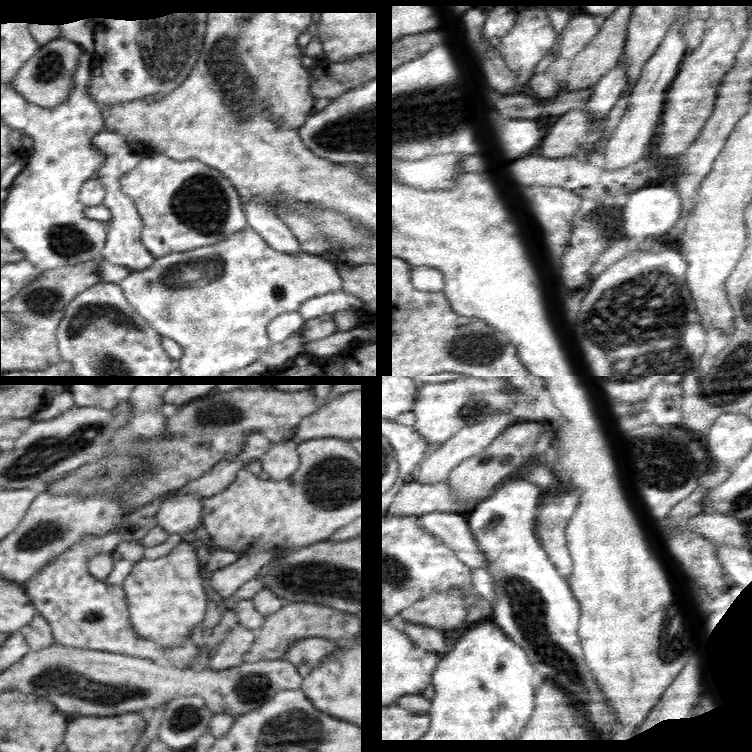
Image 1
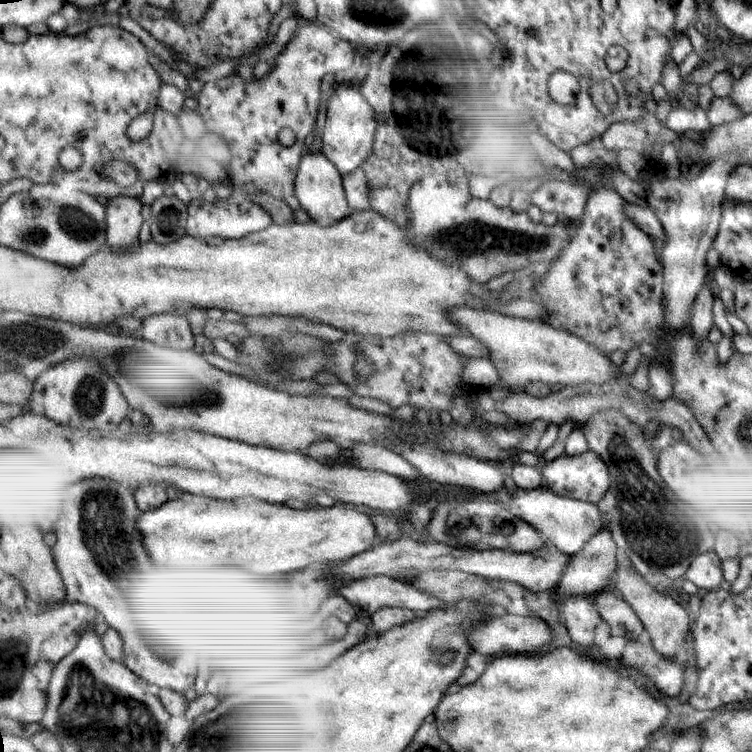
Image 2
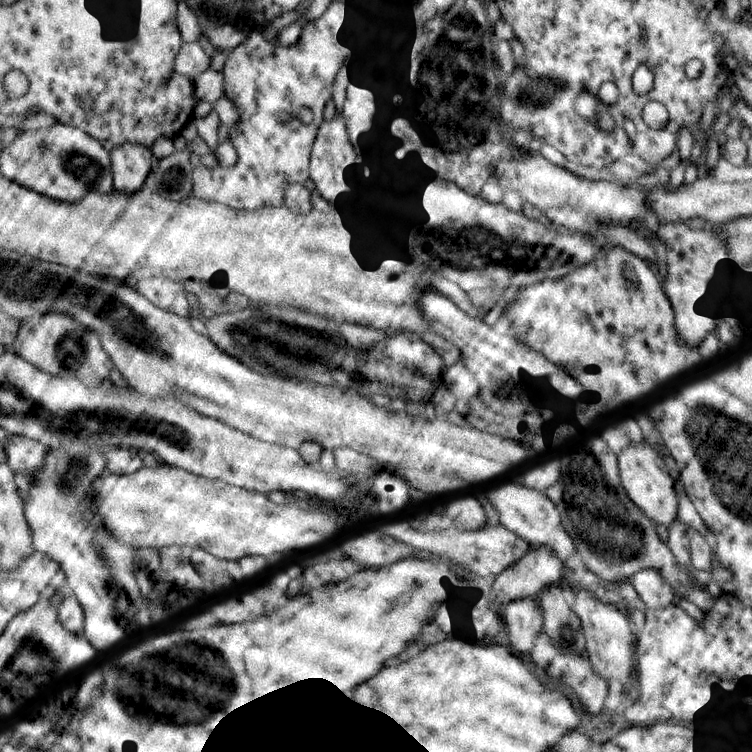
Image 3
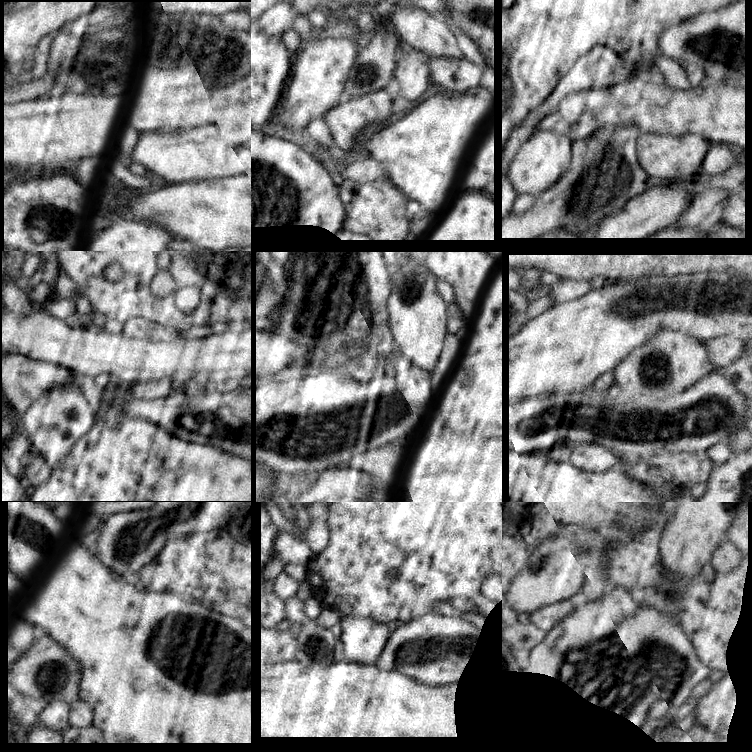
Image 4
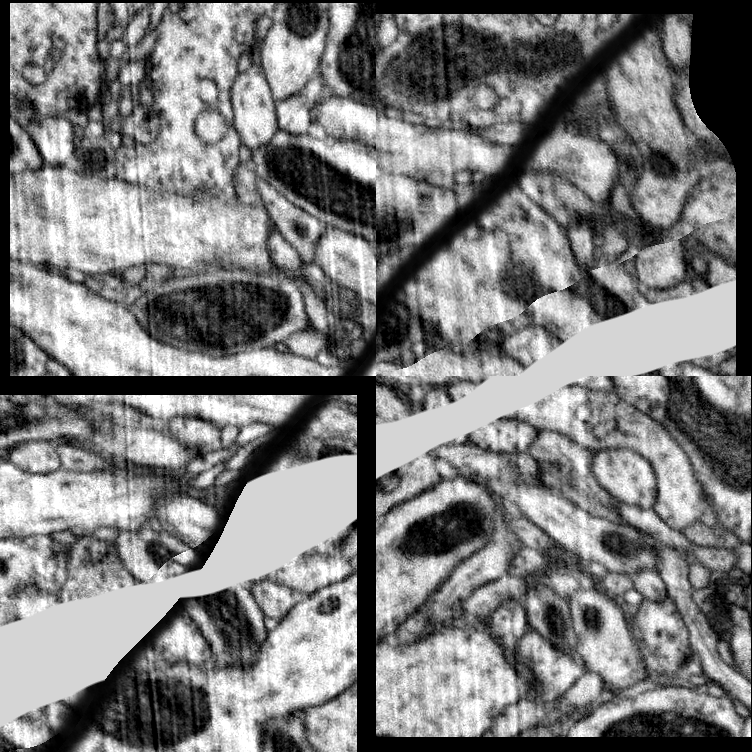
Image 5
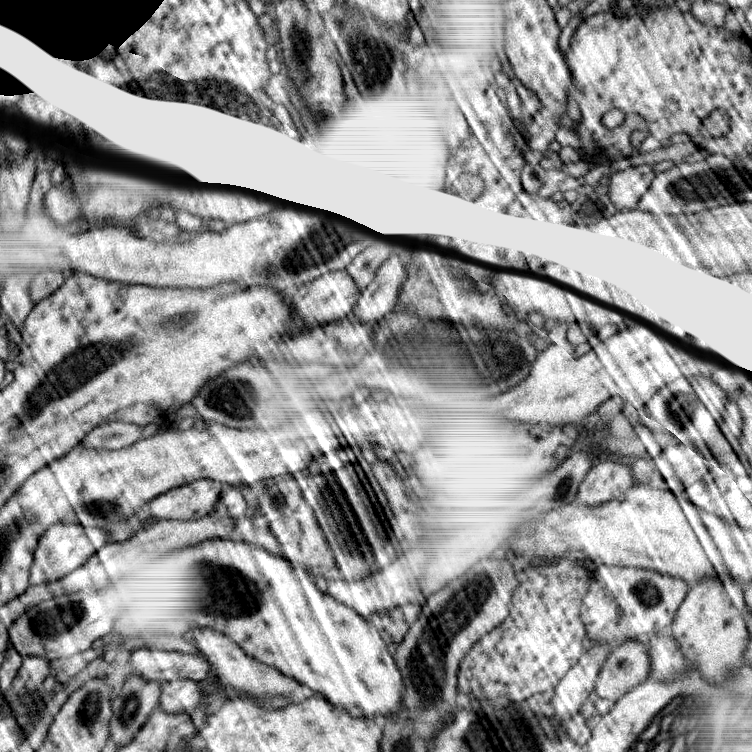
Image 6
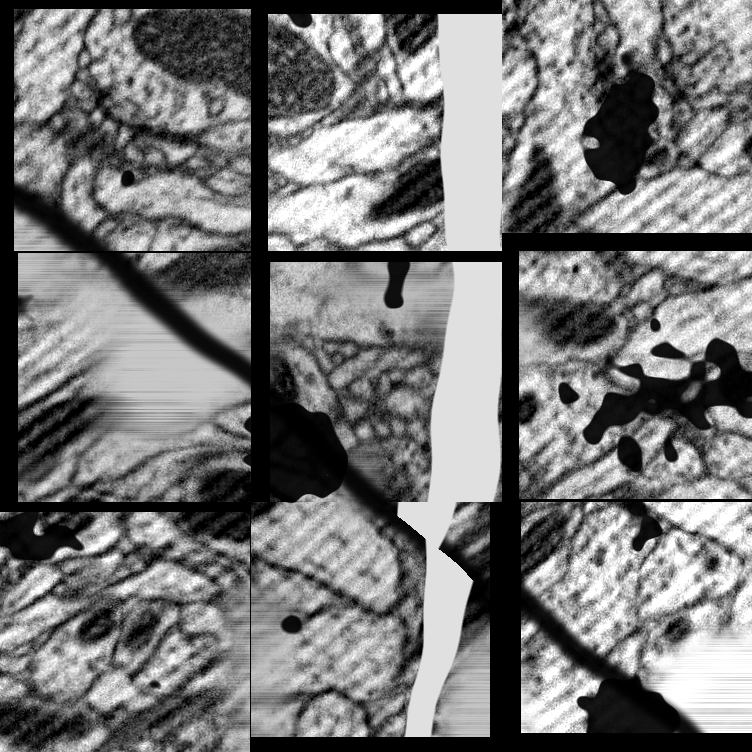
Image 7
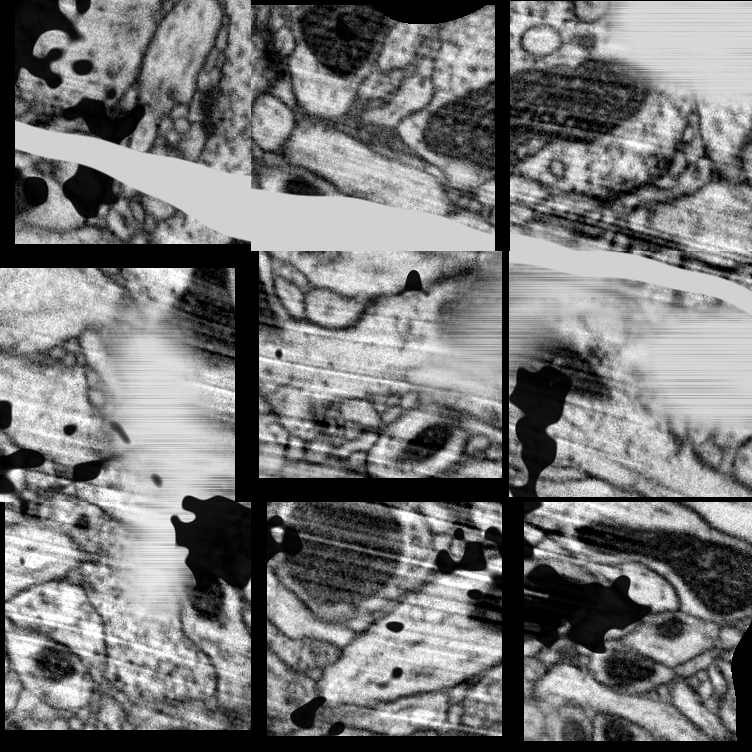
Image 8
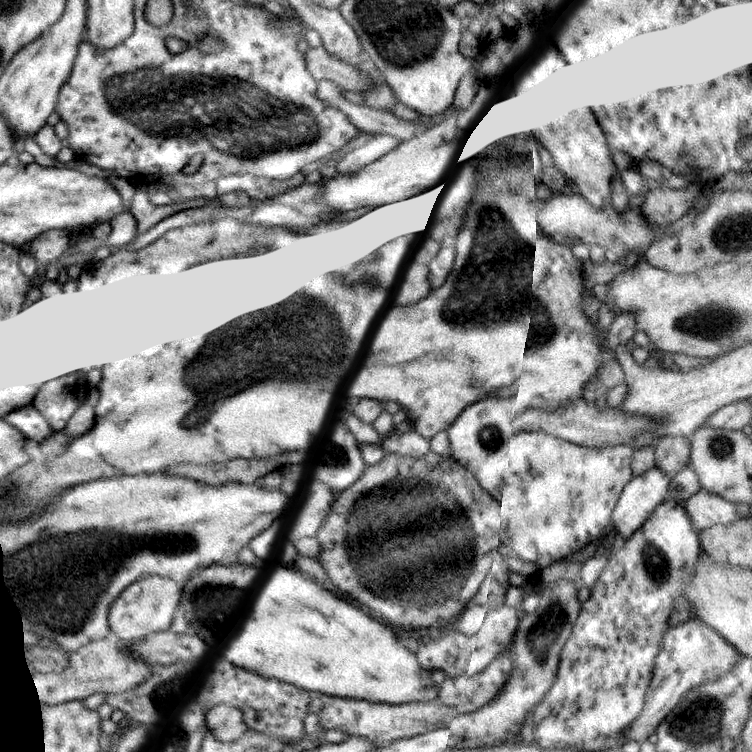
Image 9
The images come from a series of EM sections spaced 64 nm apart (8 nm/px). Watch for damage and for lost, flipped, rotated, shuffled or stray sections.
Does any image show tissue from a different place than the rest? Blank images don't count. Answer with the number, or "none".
1

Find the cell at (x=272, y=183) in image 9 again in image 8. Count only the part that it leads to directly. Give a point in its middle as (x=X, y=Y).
(x=518, y=189)

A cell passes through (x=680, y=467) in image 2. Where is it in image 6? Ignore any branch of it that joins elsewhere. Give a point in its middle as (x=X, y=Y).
(x=59, y=550)

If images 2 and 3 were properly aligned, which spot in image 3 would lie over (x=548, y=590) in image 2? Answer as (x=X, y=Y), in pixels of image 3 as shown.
(x=492, y=574)

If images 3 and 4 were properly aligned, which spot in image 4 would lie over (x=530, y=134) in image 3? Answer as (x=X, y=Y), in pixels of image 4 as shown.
(x=235, y=310)

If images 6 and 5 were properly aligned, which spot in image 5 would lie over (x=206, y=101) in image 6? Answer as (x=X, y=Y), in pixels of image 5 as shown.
(x=426, y=61)

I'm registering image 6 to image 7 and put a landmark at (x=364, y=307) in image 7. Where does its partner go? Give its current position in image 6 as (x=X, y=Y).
(x=326, y=339)

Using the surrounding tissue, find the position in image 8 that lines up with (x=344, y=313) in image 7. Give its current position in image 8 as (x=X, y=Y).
(x=377, y=364)

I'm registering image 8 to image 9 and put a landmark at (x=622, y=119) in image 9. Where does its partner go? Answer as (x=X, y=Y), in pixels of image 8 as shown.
(x=107, y=72)

